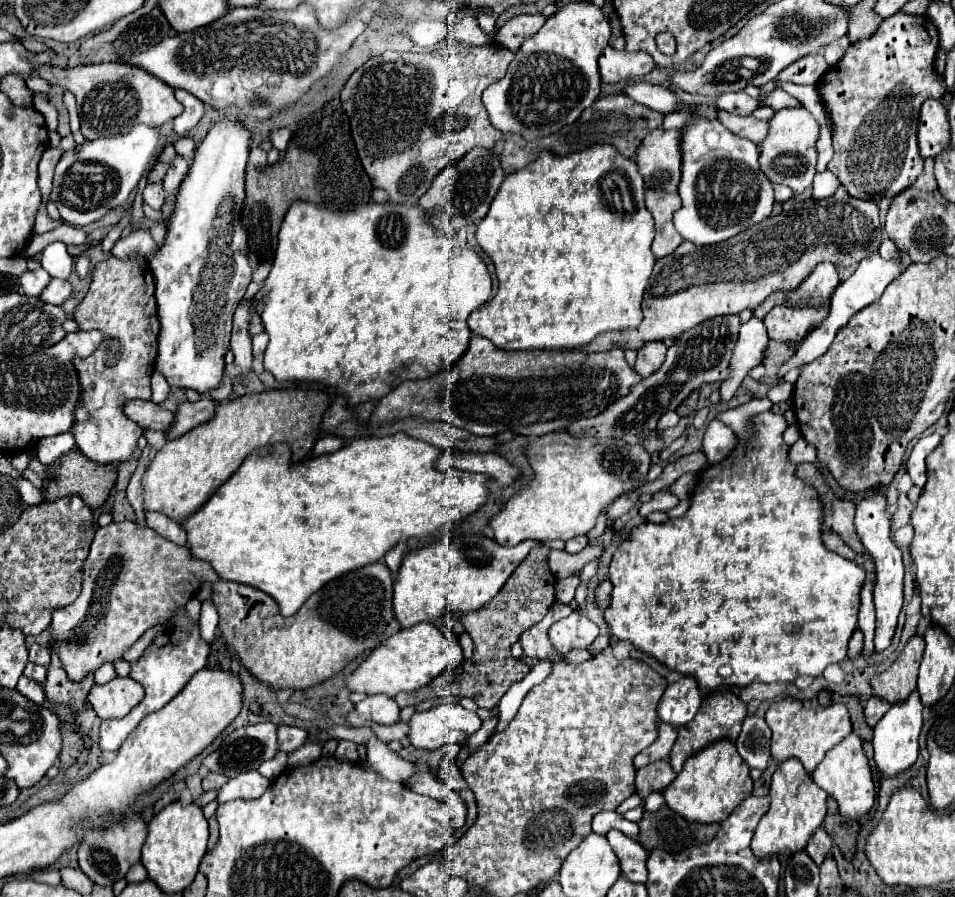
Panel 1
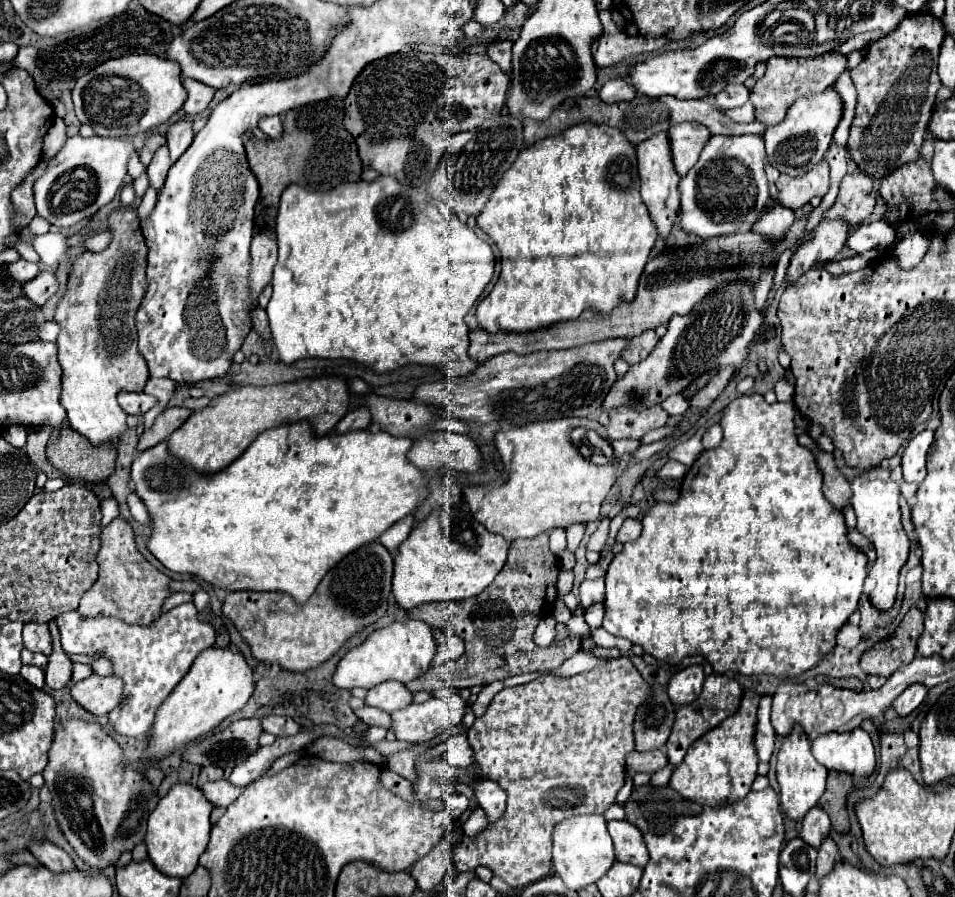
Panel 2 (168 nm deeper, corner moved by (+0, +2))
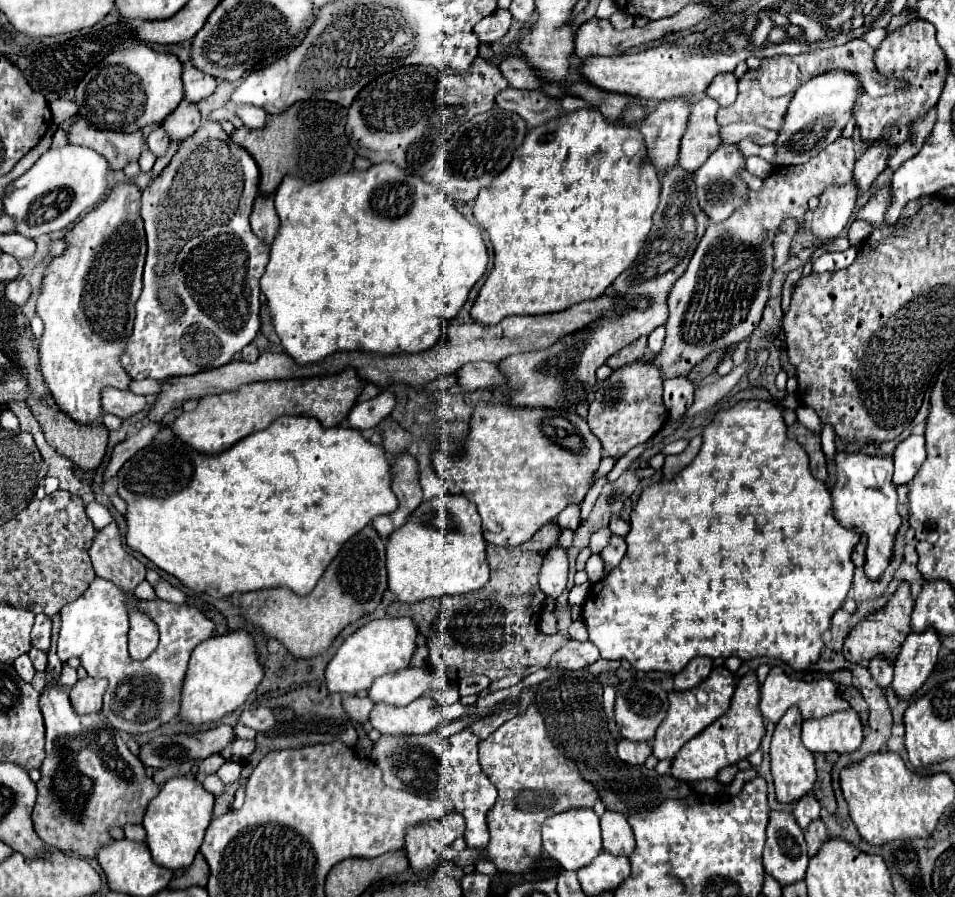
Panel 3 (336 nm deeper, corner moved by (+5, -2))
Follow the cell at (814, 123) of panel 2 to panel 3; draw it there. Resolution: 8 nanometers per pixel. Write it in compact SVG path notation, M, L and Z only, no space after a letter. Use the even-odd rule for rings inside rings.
M826 71L810 81L806 81L794 95L786 123L778 133L778 153L776 153L776 167L780 165L800 165L814 155L818 155L826 145L836 141L846 127L848 119L852 117L854 103L858 95L864 91L860 79L852 71Z

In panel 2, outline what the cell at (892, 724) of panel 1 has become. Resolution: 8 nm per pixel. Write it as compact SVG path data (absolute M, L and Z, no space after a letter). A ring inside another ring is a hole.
M919 683L907 687L907 689L893 701L893 709L895 709L895 713L897 713L899 717L907 717L907 715L911 715L911 713L923 703L925 695L927 695L927 687L921 687Z

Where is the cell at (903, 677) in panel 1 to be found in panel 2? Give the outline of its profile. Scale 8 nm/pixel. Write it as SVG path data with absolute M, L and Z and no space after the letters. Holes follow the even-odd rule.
M915 607L907 611L895 635L861 657L861 669L867 675L891 677L897 667L909 665L917 655L917 639L923 633L923 613Z

